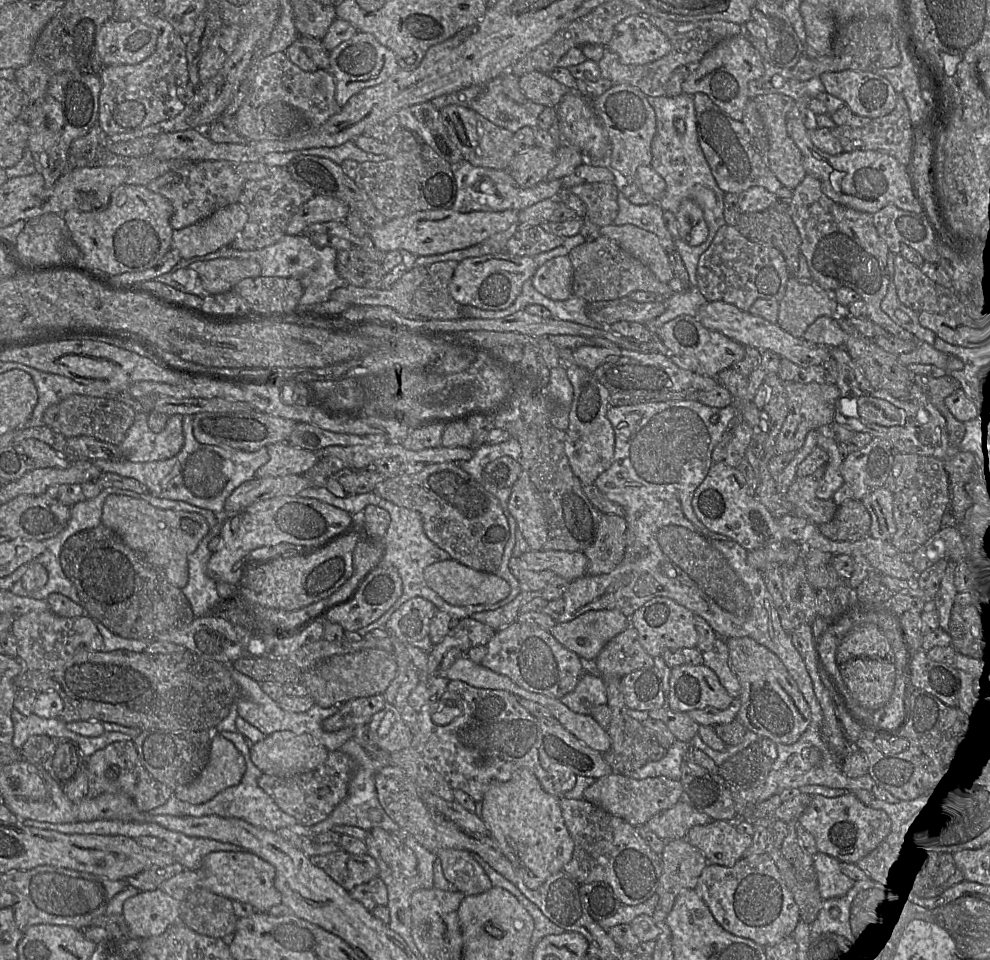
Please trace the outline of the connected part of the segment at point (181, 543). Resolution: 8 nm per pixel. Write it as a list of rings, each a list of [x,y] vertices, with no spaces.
[[[117,494],[105,498],[101,524],[116,532],[127,546],[141,553],[163,572],[169,583],[180,589],[188,582],[188,556],[210,530],[199,513],[159,509],[142,499]]]

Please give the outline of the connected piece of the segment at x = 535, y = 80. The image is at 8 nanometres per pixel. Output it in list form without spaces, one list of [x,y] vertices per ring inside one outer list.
[[[533,71],[519,78],[519,86],[528,100],[545,107],[556,108],[570,89],[550,74]]]

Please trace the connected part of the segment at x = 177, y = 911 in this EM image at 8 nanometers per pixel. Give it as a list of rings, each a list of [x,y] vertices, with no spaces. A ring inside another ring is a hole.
[[[162,889],[139,891],[123,905],[128,937],[145,939],[162,934],[181,915],[181,901]]]

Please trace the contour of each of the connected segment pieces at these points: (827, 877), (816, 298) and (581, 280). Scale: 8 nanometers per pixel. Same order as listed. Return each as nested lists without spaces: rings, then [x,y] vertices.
[[[817,851],[813,863],[823,900],[843,896],[853,887],[855,881],[841,871],[841,862],[837,858]]]
[[[791,276],[779,301],[777,323],[792,336],[802,338],[807,328],[821,316],[837,318],[841,309],[832,294],[814,283],[802,284]]]
[[[604,235],[573,248],[568,256],[574,270],[574,294],[588,303],[626,297],[634,291],[649,291],[664,297],[673,294],[668,283],[661,282],[645,264]]]

